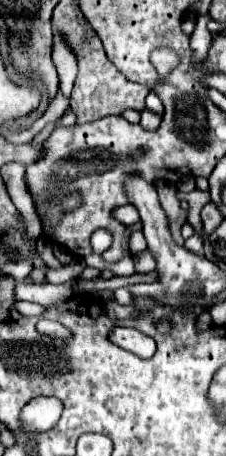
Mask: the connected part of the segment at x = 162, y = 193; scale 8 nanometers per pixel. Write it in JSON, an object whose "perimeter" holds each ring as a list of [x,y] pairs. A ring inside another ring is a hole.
{"perimeter":[[[160,182],[158,184],[158,196],[160,196],[160,206],[168,218],[170,234],[178,246],[184,246],[184,238],[180,236],[180,228],[186,220],[186,212],[182,212],[180,202],[176,198],[176,188],[170,182]]]}

